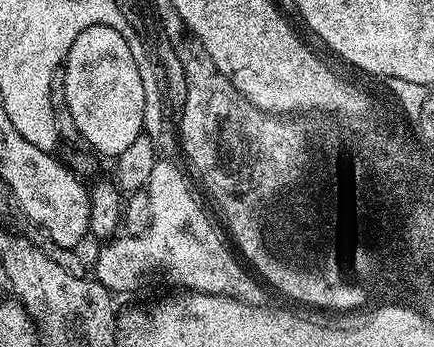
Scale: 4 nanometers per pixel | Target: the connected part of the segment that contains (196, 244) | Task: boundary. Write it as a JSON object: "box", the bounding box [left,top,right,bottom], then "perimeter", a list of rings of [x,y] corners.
{"box":[95,161,265,306],"perimeter":[[[157,161],[152,226],[141,234],[117,236],[105,241],[101,245],[104,247],[101,248],[100,255],[96,258],[95,281],[101,282],[113,295],[120,296],[143,274],[148,274],[151,270],[168,270],[169,276],[176,282],[185,282],[189,291],[198,294],[221,294],[227,298],[237,298],[251,306],[265,305],[265,287],[245,269],[236,254],[228,258],[233,247],[224,250],[224,246],[220,246],[221,238],[216,238],[216,232],[221,227],[212,230],[212,226],[208,226],[213,215],[209,214],[204,218],[208,213],[207,209],[200,214],[206,208],[205,203],[196,199],[197,191],[189,175],[181,170],[172,162]]]}

